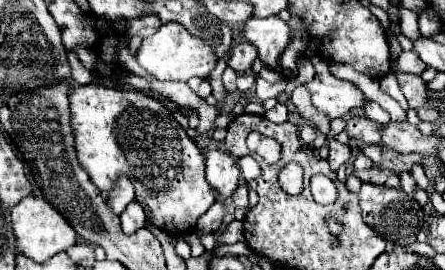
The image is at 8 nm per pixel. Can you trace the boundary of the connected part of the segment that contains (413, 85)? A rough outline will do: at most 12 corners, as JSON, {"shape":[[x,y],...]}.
{"shape":[[397,74],[411,108],[427,103],[421,76]]}

